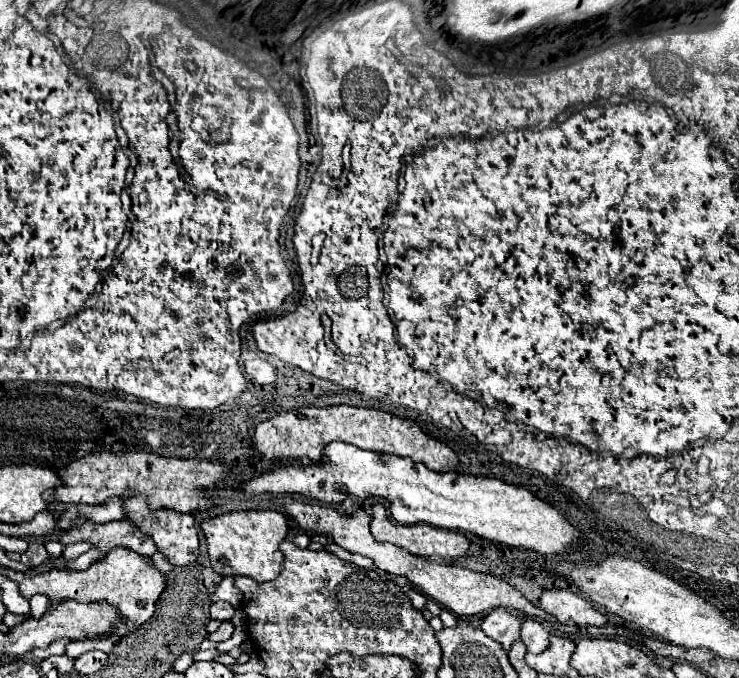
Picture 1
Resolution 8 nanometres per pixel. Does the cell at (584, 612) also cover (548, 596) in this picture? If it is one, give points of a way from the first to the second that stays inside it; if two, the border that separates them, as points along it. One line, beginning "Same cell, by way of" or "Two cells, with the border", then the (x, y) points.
Same cell, by way of (567, 608)

